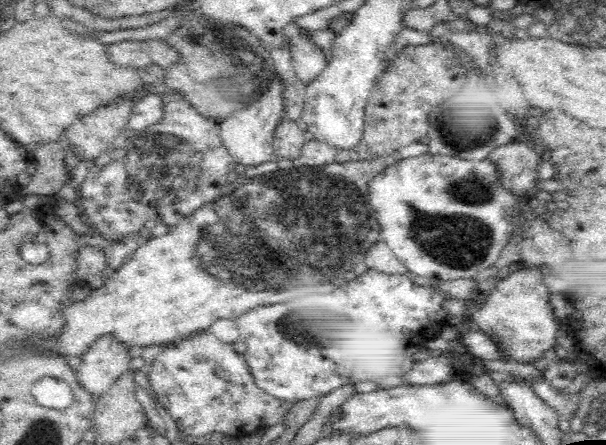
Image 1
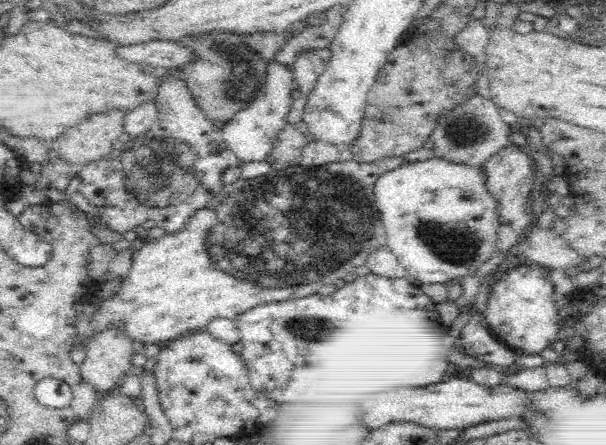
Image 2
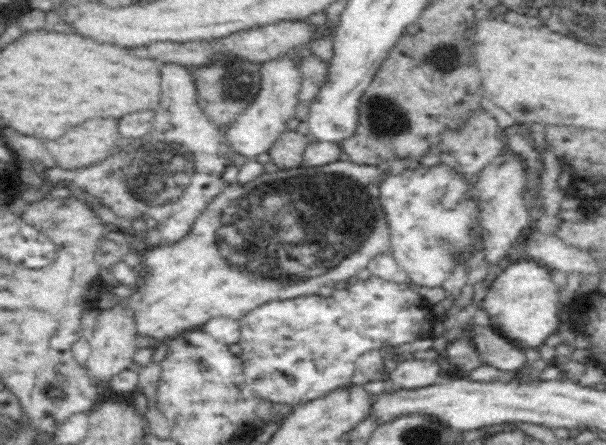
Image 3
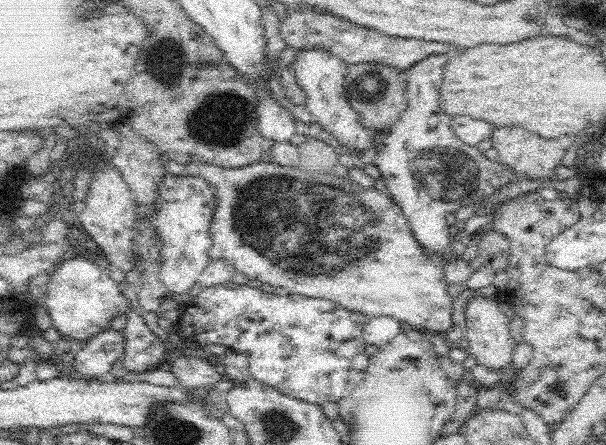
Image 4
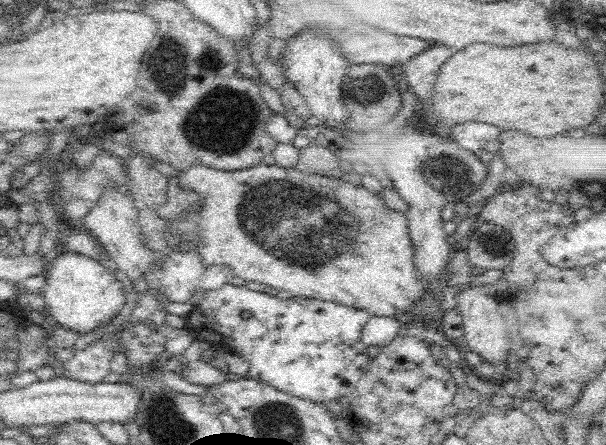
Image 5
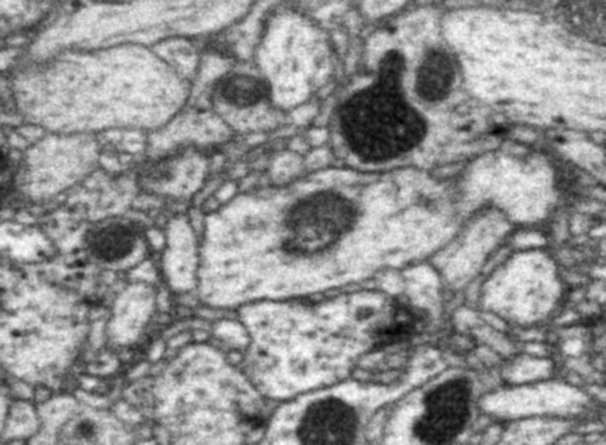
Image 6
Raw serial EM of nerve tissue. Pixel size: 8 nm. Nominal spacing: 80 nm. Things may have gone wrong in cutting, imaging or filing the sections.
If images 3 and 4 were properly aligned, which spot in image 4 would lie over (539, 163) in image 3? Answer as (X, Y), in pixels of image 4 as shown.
(66, 163)

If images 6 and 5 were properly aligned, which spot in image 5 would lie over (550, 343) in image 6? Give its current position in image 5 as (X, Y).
(55, 343)

